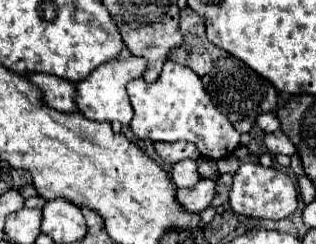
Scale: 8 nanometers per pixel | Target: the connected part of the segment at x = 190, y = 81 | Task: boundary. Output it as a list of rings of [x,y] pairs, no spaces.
[[[166,60],[162,74],[156,82],[148,84],[144,78],[136,78],[128,84],[128,96],[134,108],[130,128],[138,140],[150,142],[186,140],[196,144],[200,154],[212,160],[220,160],[232,154],[240,142],[240,134],[234,130],[230,120],[216,110],[198,74],[194,74],[184,64]]]

